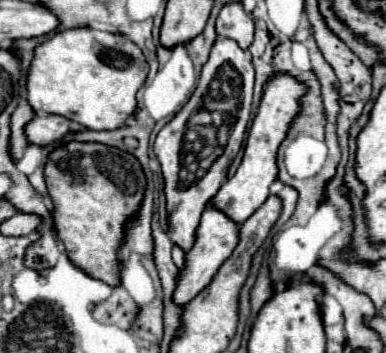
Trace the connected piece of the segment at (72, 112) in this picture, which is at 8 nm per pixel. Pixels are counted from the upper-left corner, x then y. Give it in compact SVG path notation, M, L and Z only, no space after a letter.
M74 28L36 48L28 74L28 104L34 112L66 116L90 130L116 130L136 112L136 92L148 78L142 50L122 34Z

